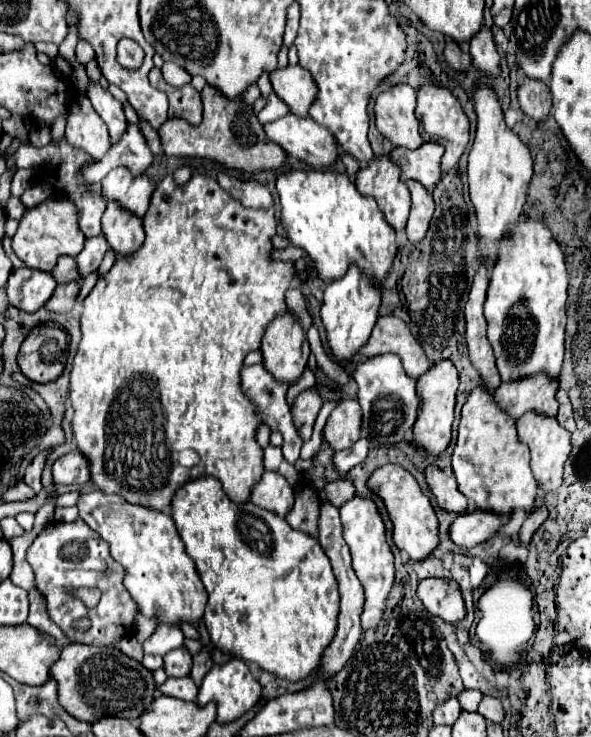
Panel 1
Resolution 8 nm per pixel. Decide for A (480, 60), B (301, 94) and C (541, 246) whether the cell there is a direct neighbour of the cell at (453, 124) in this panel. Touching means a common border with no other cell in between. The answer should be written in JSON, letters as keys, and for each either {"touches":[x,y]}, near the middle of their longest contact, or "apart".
{"A":"apart","B":"apart","C":"apart"}

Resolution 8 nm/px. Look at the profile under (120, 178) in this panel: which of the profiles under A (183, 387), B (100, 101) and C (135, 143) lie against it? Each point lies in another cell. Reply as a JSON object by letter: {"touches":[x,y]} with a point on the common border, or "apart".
{"A":{"touches":[149,202]},"B":"apart","C":{"touches":[125,168]}}

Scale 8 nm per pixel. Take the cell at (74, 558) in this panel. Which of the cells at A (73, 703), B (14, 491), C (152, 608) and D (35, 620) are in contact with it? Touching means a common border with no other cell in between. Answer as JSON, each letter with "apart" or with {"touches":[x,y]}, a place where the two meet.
{"A":{"touches":[92,644]},"B":"apart","C":{"touches":[112,559]},"D":{"touches":[49,617]}}

